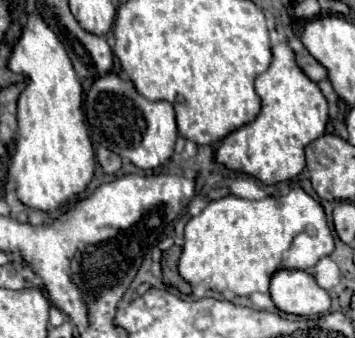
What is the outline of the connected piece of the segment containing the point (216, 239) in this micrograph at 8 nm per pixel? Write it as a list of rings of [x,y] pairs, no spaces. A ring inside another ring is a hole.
[[[292,188],[284,196],[266,196],[262,200],[244,200],[228,194],[224,198],[210,200],[198,216],[188,220],[184,228],[184,250],[178,262],[178,270],[180,276],[192,286],[198,286],[200,282],[208,280],[212,290],[230,290],[236,296],[250,296],[254,292],[266,294],[274,272],[284,268],[308,270],[320,258],[330,256],[332,252],[334,238],[328,228],[326,212],[320,206],[320,202],[308,196],[302,188]]]

